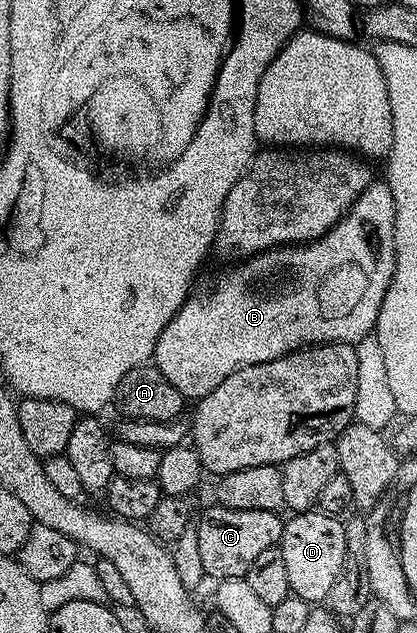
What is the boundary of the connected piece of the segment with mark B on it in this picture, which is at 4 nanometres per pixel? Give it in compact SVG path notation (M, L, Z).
M365 192L360 198L357 198L356 203L346 211L340 222L334 224L334 228L330 228L330 232L326 232L323 238L307 244L278 246L275 250L264 250L260 254L254 254L250 258L237 261L233 265L236 267L229 274L222 275L217 280L216 286L210 287L209 290L198 291L199 289L197 289L195 292L189 293L178 313L172 317L170 324L166 324L162 336L158 336L156 341L154 365L160 369L162 376L166 376L166 380L170 380L170 384L174 384L174 388L178 388L178 392L182 392L185 399L199 400L210 392L214 392L214 388L218 388L218 384L222 384L222 380L226 376L230 376L235 370L240 370L244 366L262 364L275 358L285 358L293 350L307 347L309 344L323 344L325 342L355 344L361 338L369 337L376 329L378 312L382 308L382 300L390 288L396 267L396 205L391 194L387 192L372 193Z

